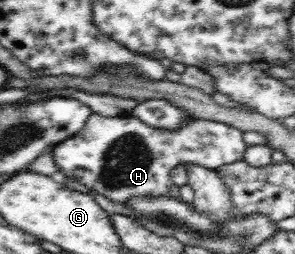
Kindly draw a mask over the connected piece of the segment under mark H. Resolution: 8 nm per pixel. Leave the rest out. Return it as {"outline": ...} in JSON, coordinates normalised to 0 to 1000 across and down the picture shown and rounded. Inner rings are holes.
{"outline":[[[312,437],[264,524],[176,571],[173,606],[193,677],[207,677],[220,701],[281,709],[278,724],[383,803],[424,807],[458,780],[569,780],[614,795],[610,740],[580,701],[580,677],[597,657],[654,650],[739,673],[749,654],[827,626],[837,579],[824,551],[824,520],[753,480],[634,461],[600,504],[573,512],[505,496],[444,453],[373,461]]]}

